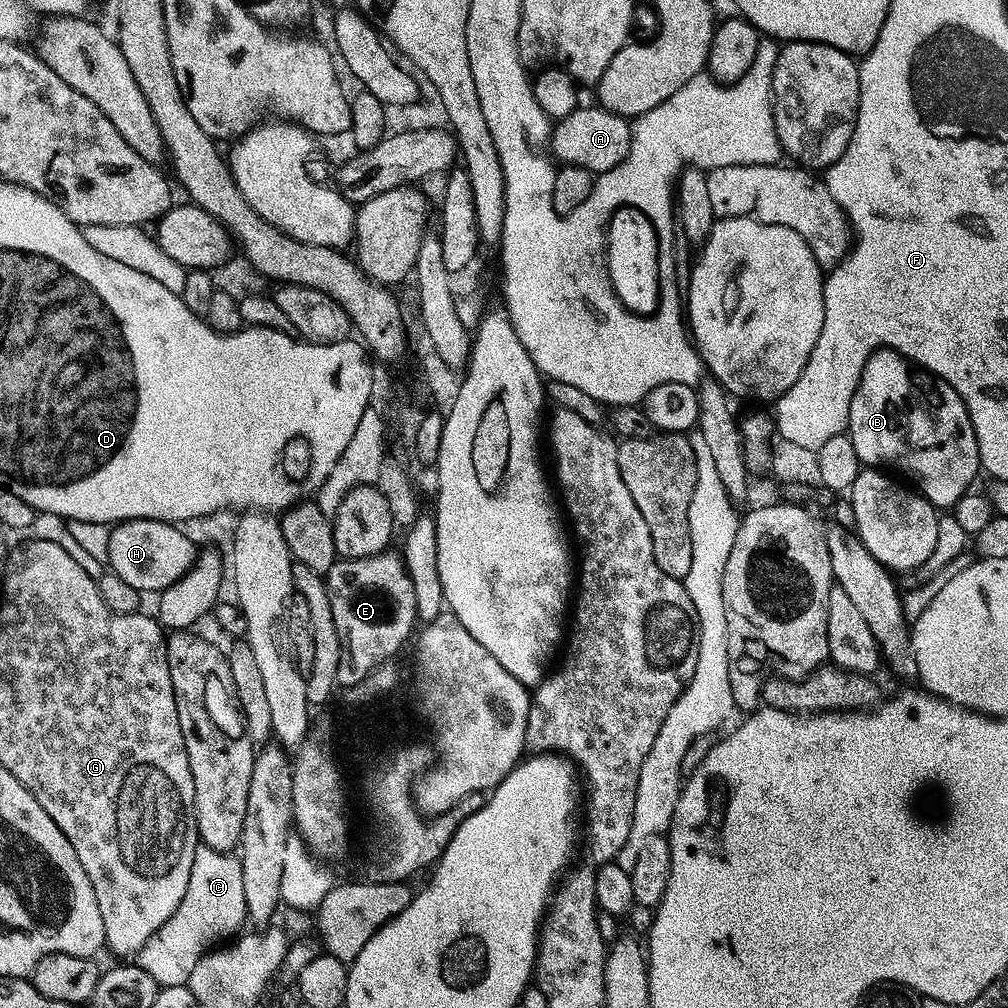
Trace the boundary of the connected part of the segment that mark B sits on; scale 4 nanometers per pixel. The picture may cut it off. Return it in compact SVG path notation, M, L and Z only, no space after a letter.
M880 348L872 353L870 359L860 375L860 381L856 387L854 398L850 402L848 411L848 426L846 434L854 442L854 450L858 453L861 465L864 466L888 466L884 464L897 464L900 468L905 468L912 475L911 483L918 489L920 495L925 496L937 510L955 509L956 504L964 497L965 492L973 487L972 479L975 478L976 472L981 471L980 455L978 454L978 438L974 434L974 426L970 422L970 414L954 386L947 384L942 378L933 376L931 372L924 371L919 366L913 366L901 352L895 352L892 348Z

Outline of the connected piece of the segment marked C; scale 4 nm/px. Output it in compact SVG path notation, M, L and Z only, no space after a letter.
M197 847L190 866L190 882L186 886L186 902L180 904L172 917L149 938L146 946L135 953L135 963L153 976L161 988L187 984L200 959L241 931L239 928L246 924L247 914L239 859L213 848Z

